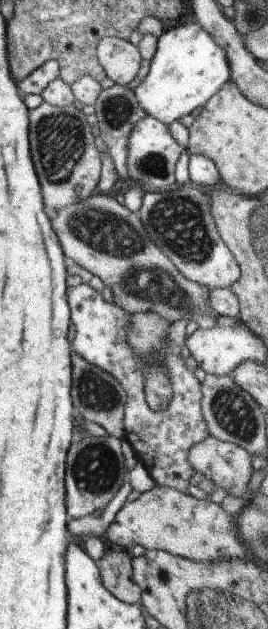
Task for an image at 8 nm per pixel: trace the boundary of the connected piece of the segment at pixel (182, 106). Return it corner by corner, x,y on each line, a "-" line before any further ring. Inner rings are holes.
197,23
181,24
175,28
164,30
163,34
156,40
156,49
149,59
148,73
139,80
139,83
132,89
136,104
150,117
167,126
174,120
191,114
197,106
205,104
215,91
218,91
222,84
229,80
228,62
226,55
210,35
206,33

